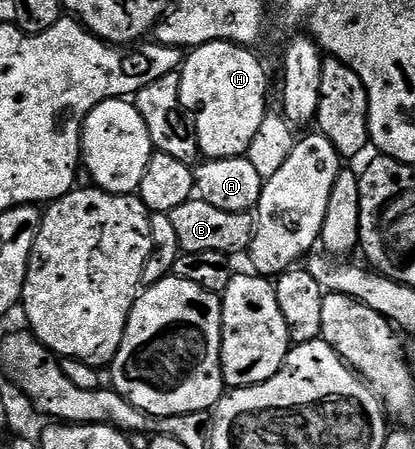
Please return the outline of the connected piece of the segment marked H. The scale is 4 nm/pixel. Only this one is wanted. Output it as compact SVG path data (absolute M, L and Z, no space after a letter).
M210 42L193 48L181 64L180 100L194 118L199 149L207 160L245 156L268 113L268 77L251 51L243 44Z

